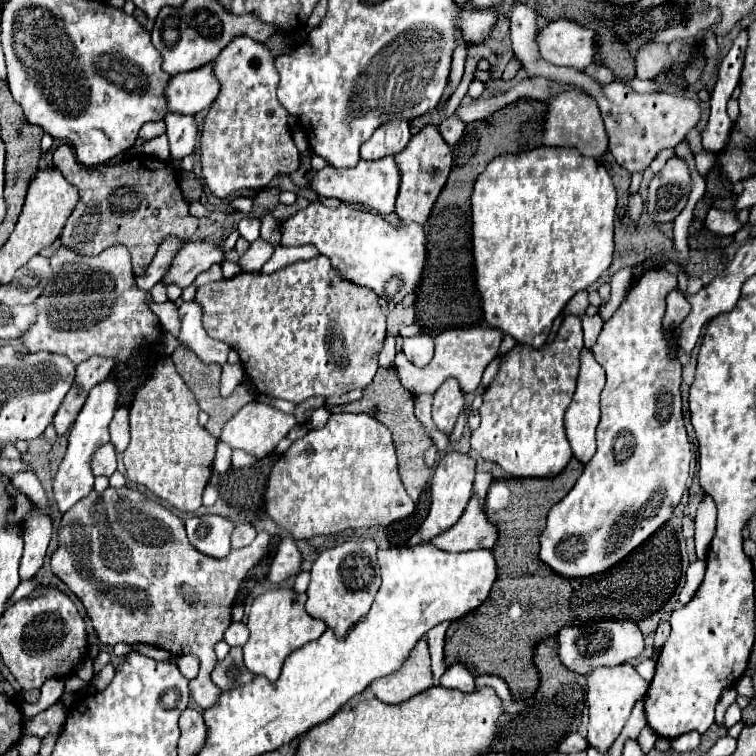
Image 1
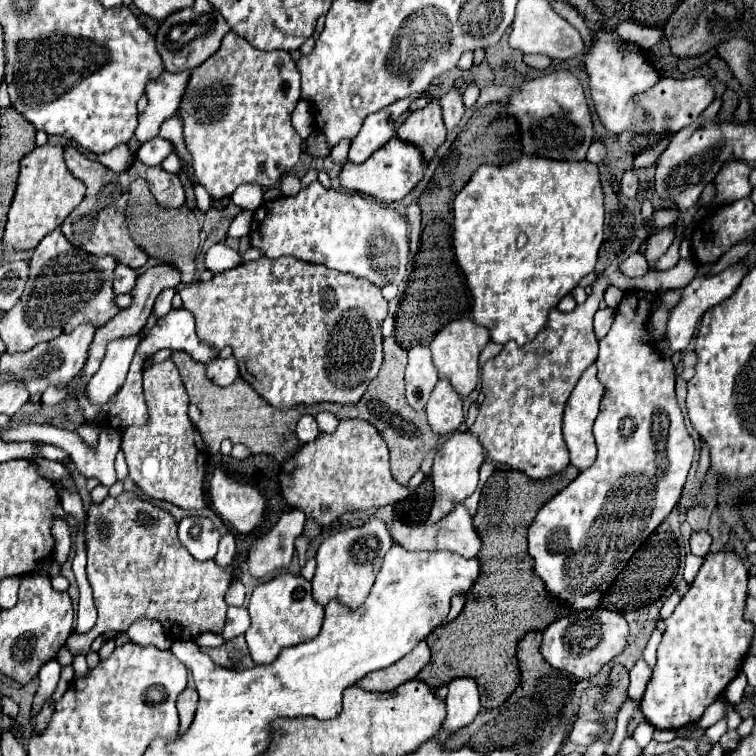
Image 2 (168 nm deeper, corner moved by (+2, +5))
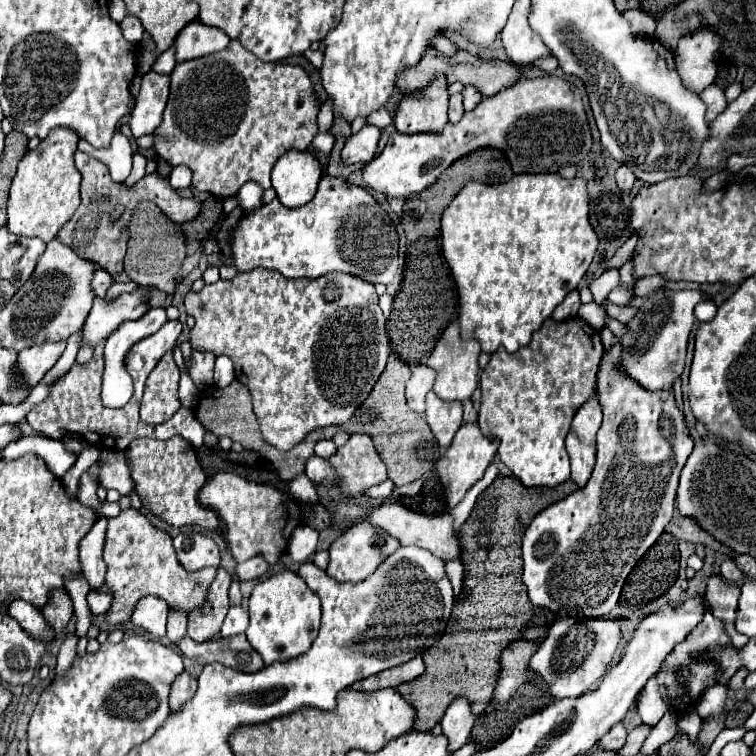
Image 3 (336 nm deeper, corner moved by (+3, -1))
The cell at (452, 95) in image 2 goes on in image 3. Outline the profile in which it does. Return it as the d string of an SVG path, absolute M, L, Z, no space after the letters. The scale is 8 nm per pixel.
M455 93L449 97L449 123L457 123L461 117L463 117L461 93Z

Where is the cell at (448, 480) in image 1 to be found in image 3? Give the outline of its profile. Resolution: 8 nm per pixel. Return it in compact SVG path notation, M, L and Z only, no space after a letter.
M465 423L457 433L455 439L451 443L451 447L445 451L445 455L437 461L437 475L441 479L441 485L445 487L445 499L447 499L447 509L453 509L463 497L465 493L471 489L471 485L475 485L475 481L479 481L487 469L487 465L491 463L493 455L497 451L497 441L487 439L477 423Z

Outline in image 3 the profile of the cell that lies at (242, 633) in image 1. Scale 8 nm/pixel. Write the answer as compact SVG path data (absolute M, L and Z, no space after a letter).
M231 607L223 625L221 625L221 635L223 637L231 637L231 635L239 635L247 629L249 625L249 615L243 607Z

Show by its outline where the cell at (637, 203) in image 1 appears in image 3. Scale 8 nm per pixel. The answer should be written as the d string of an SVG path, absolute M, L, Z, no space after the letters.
M621 165L621 167L617 169L617 185L619 185L619 189L625 191L625 193L629 193L629 191L633 189L633 185L635 185L635 175L629 171L629 167Z

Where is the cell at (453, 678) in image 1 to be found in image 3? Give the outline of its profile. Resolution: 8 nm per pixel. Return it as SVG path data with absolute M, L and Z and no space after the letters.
M457 697L445 711L445 717L441 719L443 735L449 739L449 751L457 751L463 747L471 735L475 717L471 713L471 705L465 697Z

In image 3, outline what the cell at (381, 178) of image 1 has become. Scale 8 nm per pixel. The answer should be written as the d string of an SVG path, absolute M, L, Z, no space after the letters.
M549 75L549 77L537 77L537 79L519 79L515 85L499 91L499 93L493 95L493 97L483 99L473 111L467 111L459 123L455 123L455 125L447 123L445 129L443 129L439 135L435 135L435 133L403 135L403 133L397 133L397 131L395 131L395 133L389 137L389 141L387 141L385 149L381 151L381 155L377 155L373 161L369 161L369 163L361 169L361 177L363 177L365 185L367 185L369 189L377 191L377 193L383 193L383 195L387 195L387 197L405 197L405 199L407 199L407 197L411 197L411 195L415 195L415 193L421 193L421 191L427 189L429 185L433 185L433 183L437 181L437 177L439 177L453 161L457 161L459 157L463 157L463 155L467 155L467 153L471 153L471 151L475 151L475 149L479 149L479 147L497 147L497 149L505 151L505 155L507 155L507 159L509 159L509 163L511 163L511 167L513 167L515 173L557 173L557 171L561 171L561 169L567 167L567 165L577 165L577 163L589 153L591 143L593 143L593 137L591 137L591 129L589 129L587 115L585 115L585 109L583 109L581 93L579 93L579 89L577 89L573 83L569 83L569 81L561 79L561 77L553 77L553 75Z

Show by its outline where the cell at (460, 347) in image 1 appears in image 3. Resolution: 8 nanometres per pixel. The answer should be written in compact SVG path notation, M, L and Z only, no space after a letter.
M451 323L443 335L439 337L439 341L435 343L435 349L429 355L427 365L433 367L437 371L437 379L435 379L435 387L433 391L445 399L445 401L467 401L471 399L473 391L479 385L479 365L477 365L477 357L481 353L481 345L477 339L469 339L463 341L459 337L459 325Z

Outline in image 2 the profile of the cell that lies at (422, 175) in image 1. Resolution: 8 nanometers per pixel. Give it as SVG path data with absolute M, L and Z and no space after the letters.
M434 99L424 109L412 111L408 119L398 127L396 135L404 141L416 143L428 161L434 159L438 147L446 139L446 127L442 121L442 107Z

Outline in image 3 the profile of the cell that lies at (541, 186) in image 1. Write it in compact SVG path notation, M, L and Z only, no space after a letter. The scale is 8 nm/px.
M529 173L529 175L513 175L507 183L499 185L487 185L479 181L467 183L461 193L449 203L441 217L441 243L443 243L443 257L447 265L451 267L451 273L457 283L459 291L459 325L461 325L461 339L477 339L481 343L481 349L485 353L495 353L499 347L505 347L507 353L515 353L517 349L529 345L533 333L543 325L547 317L555 311L555 307L565 299L567 293L577 289L579 281L587 273L593 255L597 251L599 239L589 223L589 193L587 193L587 183L579 177L575 179L565 179L559 173Z

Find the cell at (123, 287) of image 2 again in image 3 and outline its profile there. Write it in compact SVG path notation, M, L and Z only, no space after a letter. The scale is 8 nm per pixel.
M97 269L95 271L95 277L93 277L93 281L91 281L91 287L93 287L93 291L95 291L95 295L97 297L105 297L105 293L107 293L107 289L113 285L113 277L105 271L105 269Z

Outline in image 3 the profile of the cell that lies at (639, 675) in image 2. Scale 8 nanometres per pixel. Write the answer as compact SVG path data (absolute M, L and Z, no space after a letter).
M657 675L651 677L651 681L647 681L647 685L643 687L643 693L637 699L637 711L641 715L641 719L645 723L649 723L651 727L657 725L657 721L665 715L667 705L663 703L661 695L659 695L659 683L657 683Z

